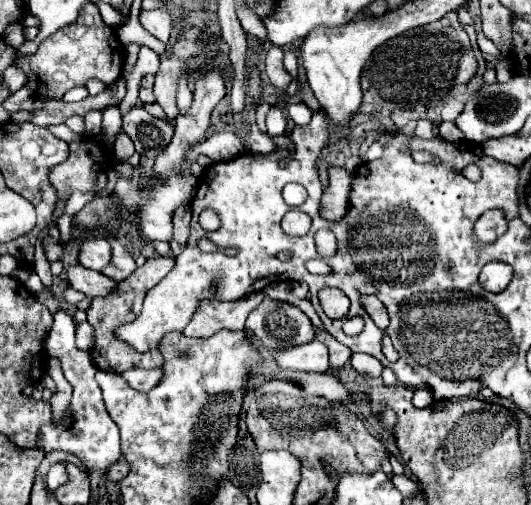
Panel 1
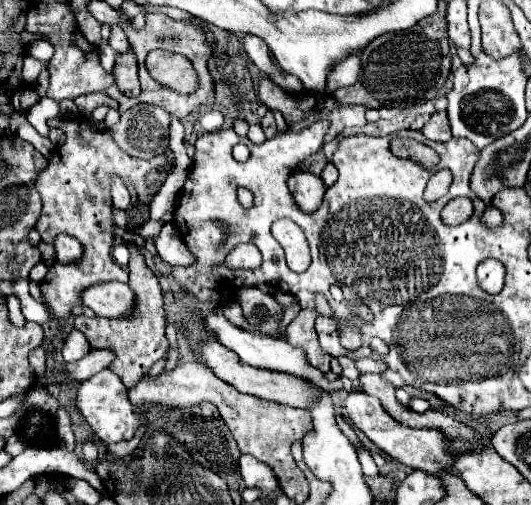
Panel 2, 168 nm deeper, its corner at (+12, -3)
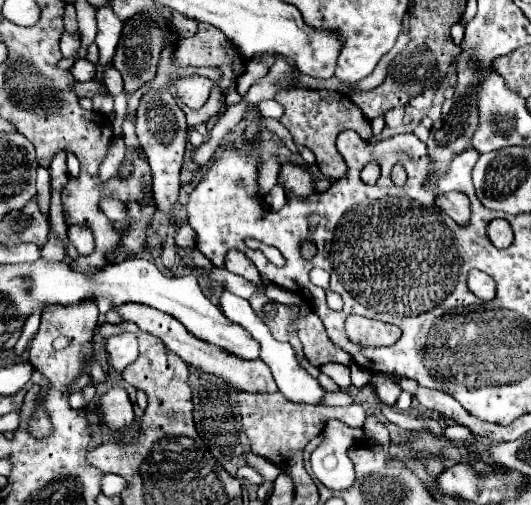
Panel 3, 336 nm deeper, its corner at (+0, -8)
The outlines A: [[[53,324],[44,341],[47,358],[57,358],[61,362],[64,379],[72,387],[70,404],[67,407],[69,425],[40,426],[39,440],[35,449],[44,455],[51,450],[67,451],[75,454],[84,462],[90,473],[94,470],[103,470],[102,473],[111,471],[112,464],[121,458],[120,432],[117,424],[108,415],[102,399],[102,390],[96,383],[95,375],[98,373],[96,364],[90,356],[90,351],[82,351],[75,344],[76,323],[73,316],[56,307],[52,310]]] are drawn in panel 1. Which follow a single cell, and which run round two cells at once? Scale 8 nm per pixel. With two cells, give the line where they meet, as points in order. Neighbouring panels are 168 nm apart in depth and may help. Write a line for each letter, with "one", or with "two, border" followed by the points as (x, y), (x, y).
A: one

